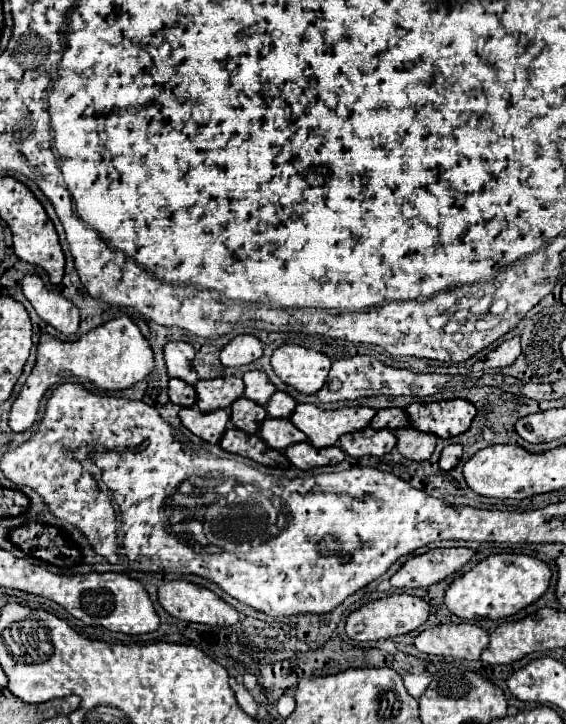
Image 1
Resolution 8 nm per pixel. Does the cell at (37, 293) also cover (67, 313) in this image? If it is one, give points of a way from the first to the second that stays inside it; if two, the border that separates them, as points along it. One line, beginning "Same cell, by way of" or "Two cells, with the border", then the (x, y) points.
Same cell, by way of (53, 303)

